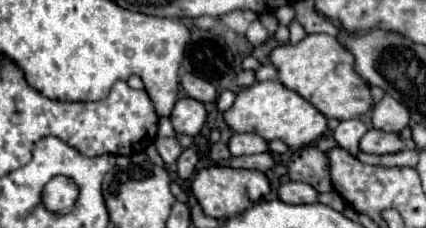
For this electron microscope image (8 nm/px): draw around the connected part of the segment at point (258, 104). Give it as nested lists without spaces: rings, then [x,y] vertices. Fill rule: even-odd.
[[[257,81],[251,87],[241,89],[231,109],[223,113],[223,119],[237,133],[257,133],[267,143],[273,139],[281,139],[293,151],[311,145],[327,131],[325,115],[317,111],[311,103],[307,103],[299,93],[287,89],[279,81]]]

